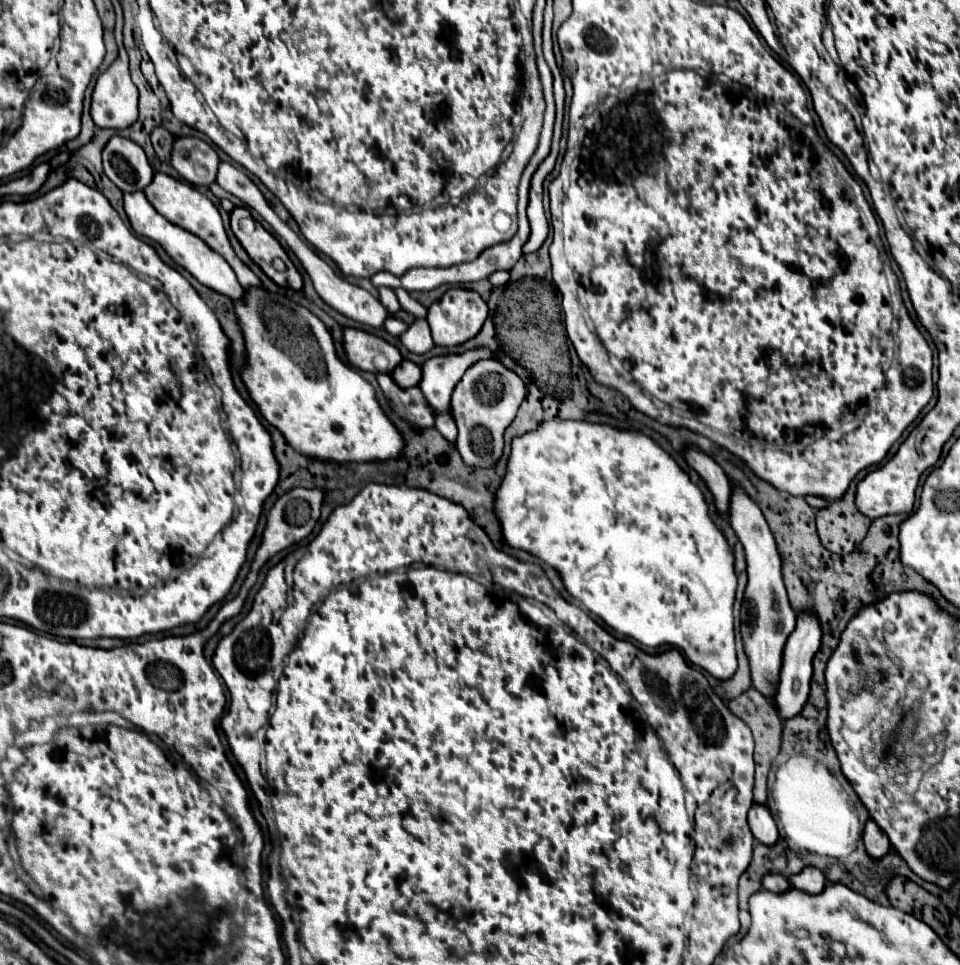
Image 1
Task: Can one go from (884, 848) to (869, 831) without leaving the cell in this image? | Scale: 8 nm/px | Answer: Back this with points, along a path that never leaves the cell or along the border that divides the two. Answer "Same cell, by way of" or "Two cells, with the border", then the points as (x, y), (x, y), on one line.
Same cell, by way of (878, 839)

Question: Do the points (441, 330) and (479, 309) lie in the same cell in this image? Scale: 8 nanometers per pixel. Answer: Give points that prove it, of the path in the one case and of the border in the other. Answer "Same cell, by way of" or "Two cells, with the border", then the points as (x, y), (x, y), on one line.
Same cell, by way of (468, 334)

